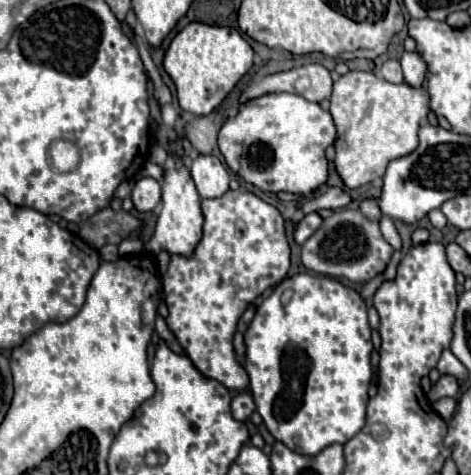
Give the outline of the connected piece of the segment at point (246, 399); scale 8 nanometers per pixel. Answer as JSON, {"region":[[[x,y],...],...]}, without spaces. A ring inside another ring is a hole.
{"region":[[[239,393],[233,397],[231,401],[231,413],[237,421],[245,421],[249,419],[249,415],[255,411],[255,403],[253,397],[249,393]]]}

